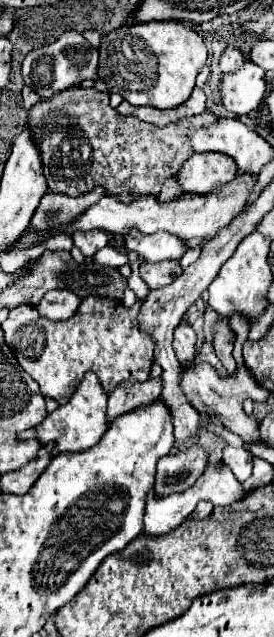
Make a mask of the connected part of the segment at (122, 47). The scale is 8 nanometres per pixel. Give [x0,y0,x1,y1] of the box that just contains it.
[98,22,206,110]

